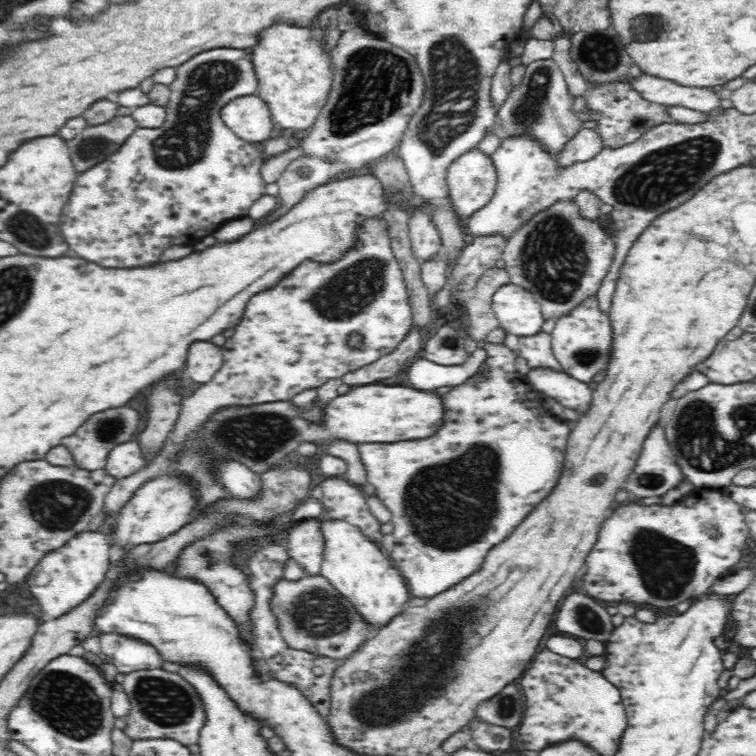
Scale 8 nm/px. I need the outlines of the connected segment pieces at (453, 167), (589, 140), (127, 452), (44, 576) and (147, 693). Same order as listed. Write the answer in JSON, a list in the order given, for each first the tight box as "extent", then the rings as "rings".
[{"extent":[446,147,497,223],"rings":[[[476,147],[464,152],[448,166],[446,180],[448,181],[448,194],[450,194],[450,202],[454,206],[454,212],[465,223],[477,210],[490,203],[496,190],[497,171],[492,158],[486,156],[484,152],[480,152]]]},{"extent":[557,128,603,167],"rings":[[[582,128],[578,130],[566,148],[562,149],[557,162],[562,167],[568,167],[572,163],[580,163],[594,158],[603,148],[602,135],[598,134],[598,131],[592,130],[592,128]]]},{"extent":[104,441,146,479],"rings":[[[128,441],[118,444],[110,451],[104,468],[108,474],[120,479],[138,472],[146,462],[146,454],[140,444],[137,441]]]},{"extent":[26,532,112,620],"rings":[[[81,532],[61,549],[48,553],[26,576],[28,590],[47,620],[61,618],[77,609],[104,582],[106,571],[112,566],[108,553],[110,542],[104,533]]]},{"extent":[120,669,206,747],"rings":[[[160,669],[136,670],[122,675],[120,681],[131,702],[123,732],[132,741],[170,738],[186,747],[198,743],[200,729],[206,722],[206,712],[197,690],[182,675]]]}]

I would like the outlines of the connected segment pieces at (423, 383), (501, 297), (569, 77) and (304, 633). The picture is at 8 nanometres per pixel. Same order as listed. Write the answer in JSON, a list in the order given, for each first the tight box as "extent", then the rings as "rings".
[{"extent":[408,348,487,390],"rings":[[[477,348],[464,364],[456,366],[442,366],[434,364],[430,360],[416,360],[408,368],[408,382],[412,388],[418,390],[436,390],[442,386],[458,386],[464,384],[470,377],[476,376],[487,357],[487,352],[483,348]]]},{"extent":[493,283,545,337],"rings":[[[512,283],[501,286],[493,294],[493,311],[506,334],[519,337],[534,336],[545,322],[534,295]]]},{"extent":[552,32,589,100],"rings":[[[562,32],[553,41],[555,50],[552,59],[558,63],[560,70],[564,73],[569,91],[574,96],[574,100],[578,99],[579,96],[584,96],[589,87],[587,86],[587,80],[581,75],[576,61],[570,54],[570,35]]]},{"extent":[272,575,378,659],"rings":[[[305,575],[297,581],[282,579],[276,586],[272,604],[280,619],[279,628],[286,645],[310,651],[318,656],[346,659],[352,652],[359,650],[378,630],[378,625],[370,625],[369,620],[364,619],[343,594],[320,575]]]}]

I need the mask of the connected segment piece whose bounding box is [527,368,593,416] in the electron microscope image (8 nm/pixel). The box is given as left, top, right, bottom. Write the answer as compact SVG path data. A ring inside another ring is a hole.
M550 368L530 369L527 380L539 393L556 399L558 405L572 410L578 416L586 415L590 410L593 390L587 383L565 372L556 372Z

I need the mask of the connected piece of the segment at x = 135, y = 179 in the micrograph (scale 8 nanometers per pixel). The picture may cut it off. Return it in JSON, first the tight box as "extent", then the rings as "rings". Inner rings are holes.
{"extent":[59,50,266,266],"rings":[[[208,50],[198,54],[196,58],[190,58],[190,62],[186,62],[184,66],[178,66],[178,74],[169,85],[170,97],[169,102],[164,106],[166,118],[160,127],[136,127],[131,134],[123,140],[122,144],[114,150],[104,160],[94,164],[89,170],[78,173],[75,179],[74,189],[69,197],[69,202],[62,209],[60,215],[59,229],[68,243],[71,255],[83,258],[89,262],[96,262],[100,266],[138,266],[138,264],[146,264],[146,262],[156,262],[160,258],[160,254],[168,248],[166,244],[166,236],[170,236],[172,230],[180,228],[180,222],[216,222],[214,228],[220,226],[220,222],[232,220],[232,218],[240,218],[240,216],[248,217],[248,208],[262,196],[266,195],[266,182],[261,175],[261,167],[264,164],[262,156],[262,147],[242,141],[225,126],[225,122],[221,117],[222,107],[230,102],[233,98],[240,96],[256,95],[258,90],[258,79],[254,68],[252,68],[251,54],[246,54],[244,50]]]}

